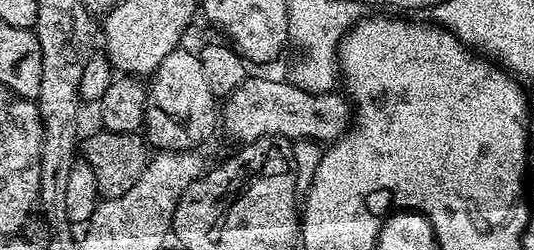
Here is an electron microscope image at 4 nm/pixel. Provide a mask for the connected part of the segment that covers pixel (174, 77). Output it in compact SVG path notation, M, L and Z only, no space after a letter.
M181 46L166 54L150 77L143 131L149 145L156 150L199 149L199 144L218 128L218 97L210 94L199 55L187 52L186 48Z

